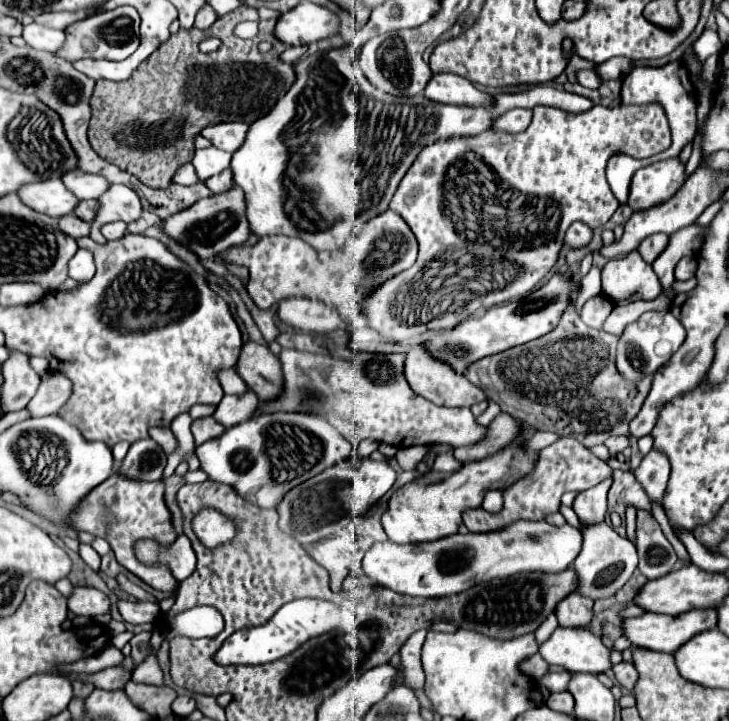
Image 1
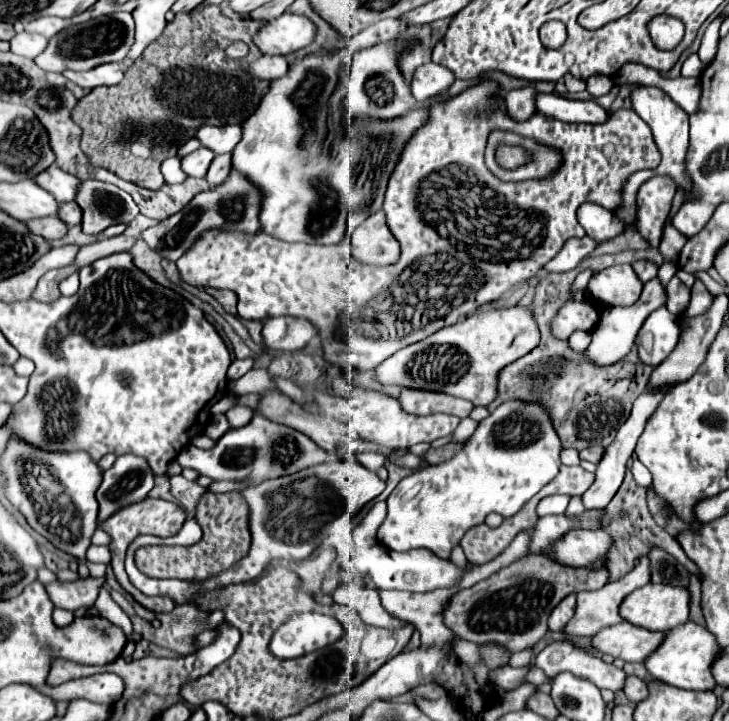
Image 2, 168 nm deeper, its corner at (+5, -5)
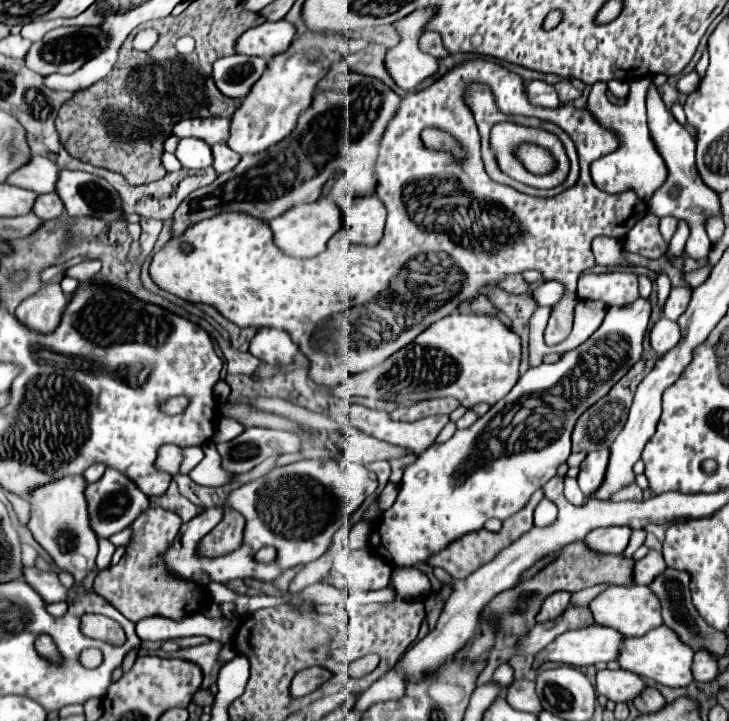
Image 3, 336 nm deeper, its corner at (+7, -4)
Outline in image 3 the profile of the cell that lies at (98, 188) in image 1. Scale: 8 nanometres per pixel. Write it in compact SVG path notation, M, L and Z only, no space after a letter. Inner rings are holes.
M33 155L25 167L21 167L9 175L7 183L17 185L17 187L25 187L25 189L33 189L39 195L41 193L55 193L59 171L61 169L53 161L49 161L47 157Z

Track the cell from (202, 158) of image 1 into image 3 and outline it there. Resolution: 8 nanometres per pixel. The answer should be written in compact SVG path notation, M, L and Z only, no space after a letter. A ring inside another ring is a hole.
M181 139L179 147L175 151L175 157L187 169L203 169L203 167L209 167L213 163L211 147L199 139Z

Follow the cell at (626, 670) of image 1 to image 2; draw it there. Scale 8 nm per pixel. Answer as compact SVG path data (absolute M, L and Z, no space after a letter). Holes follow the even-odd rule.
M627 676L627 682L625 682L623 692L625 692L625 696L627 696L627 700L629 700L629 702L639 704L641 700L645 700L645 698L647 698L649 688L647 688L647 684L645 684L643 680L639 680L637 676Z

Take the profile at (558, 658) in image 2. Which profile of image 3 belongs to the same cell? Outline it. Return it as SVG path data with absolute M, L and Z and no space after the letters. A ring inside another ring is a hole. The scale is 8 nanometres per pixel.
M603 669L603 671L597 671L597 677L595 677L597 693L605 695L615 703L631 701L633 697L637 697L637 693L643 687L645 687L645 681L625 669Z

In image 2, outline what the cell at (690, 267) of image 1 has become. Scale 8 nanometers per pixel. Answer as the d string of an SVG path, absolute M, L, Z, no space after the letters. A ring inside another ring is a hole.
M673 276L667 286L667 310L679 316L683 314L683 310L687 310L689 300L691 300L691 290L677 276Z

